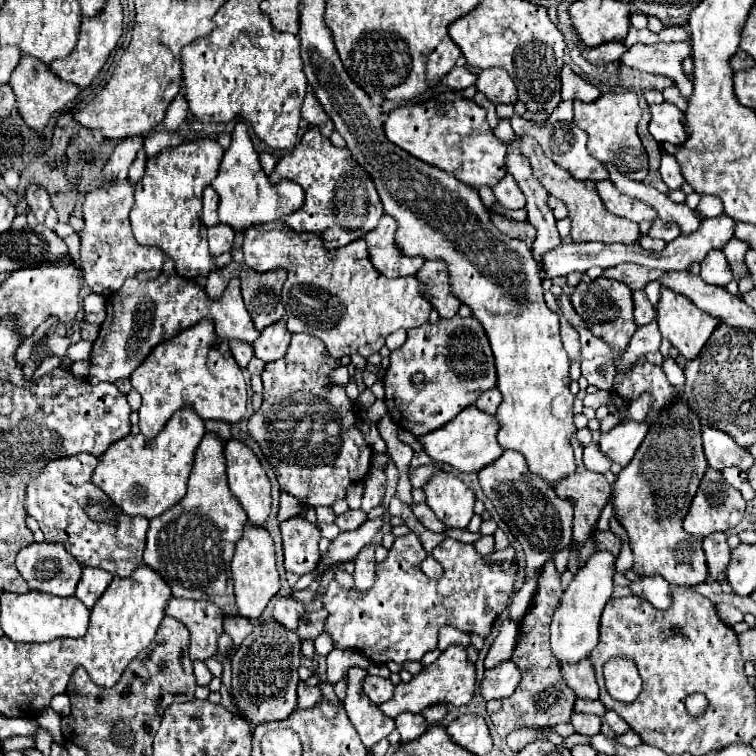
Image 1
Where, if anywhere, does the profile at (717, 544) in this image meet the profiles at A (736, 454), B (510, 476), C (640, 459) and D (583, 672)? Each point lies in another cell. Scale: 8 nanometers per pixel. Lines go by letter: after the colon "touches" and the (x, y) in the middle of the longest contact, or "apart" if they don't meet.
A: apart
B: apart
C: touches (705, 557)
D: apart

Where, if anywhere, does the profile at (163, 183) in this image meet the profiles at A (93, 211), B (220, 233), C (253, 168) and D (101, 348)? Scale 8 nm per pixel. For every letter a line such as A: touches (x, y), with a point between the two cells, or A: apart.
A: touches (132, 230)
B: touches (208, 244)
C: touches (218, 166)
D: touches (179, 272)

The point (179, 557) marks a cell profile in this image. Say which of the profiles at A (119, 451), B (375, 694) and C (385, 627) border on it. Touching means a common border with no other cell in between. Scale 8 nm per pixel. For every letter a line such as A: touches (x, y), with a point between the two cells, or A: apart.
A: touches (187, 481)
B: apart
C: apart

